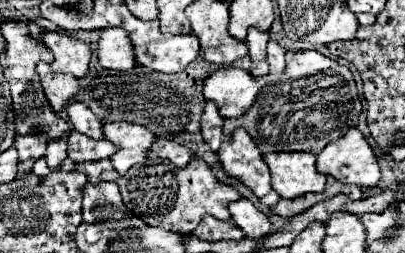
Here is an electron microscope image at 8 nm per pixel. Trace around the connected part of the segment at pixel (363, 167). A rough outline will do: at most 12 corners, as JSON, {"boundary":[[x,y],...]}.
{"boundary":[[357,128],[317,156],[321,174],[361,188],[381,178]]}

